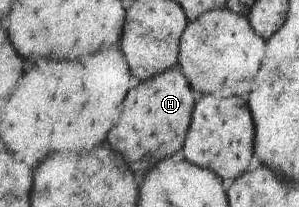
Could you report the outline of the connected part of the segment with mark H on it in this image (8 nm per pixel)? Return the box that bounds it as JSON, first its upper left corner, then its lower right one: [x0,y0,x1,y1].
[109,69,199,173]

